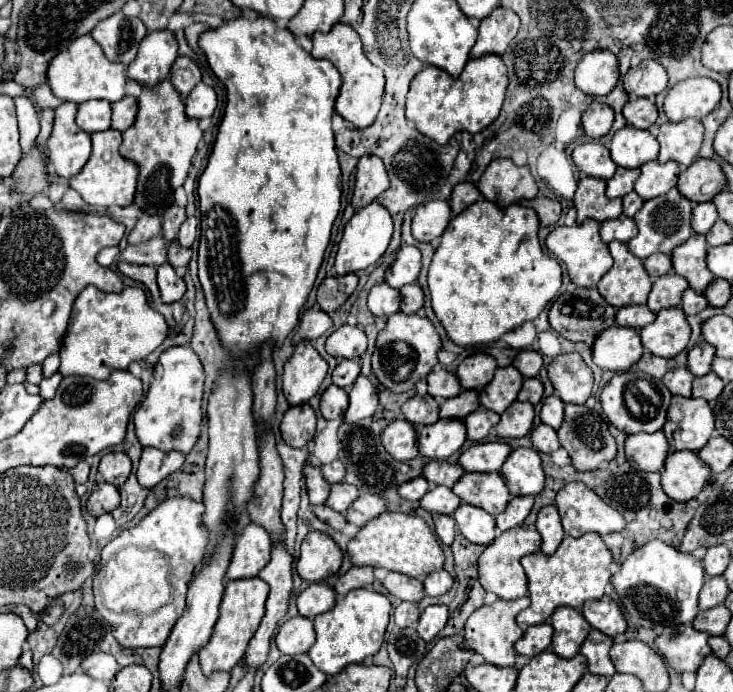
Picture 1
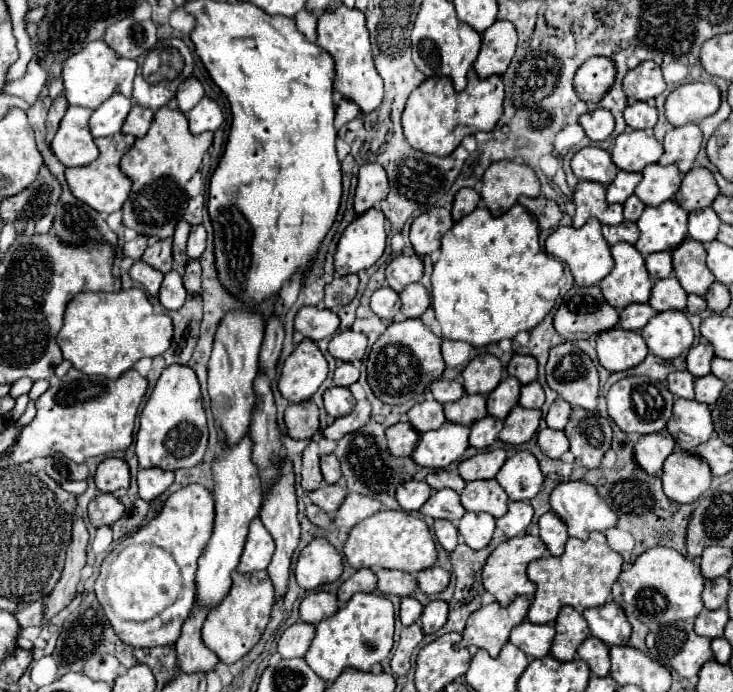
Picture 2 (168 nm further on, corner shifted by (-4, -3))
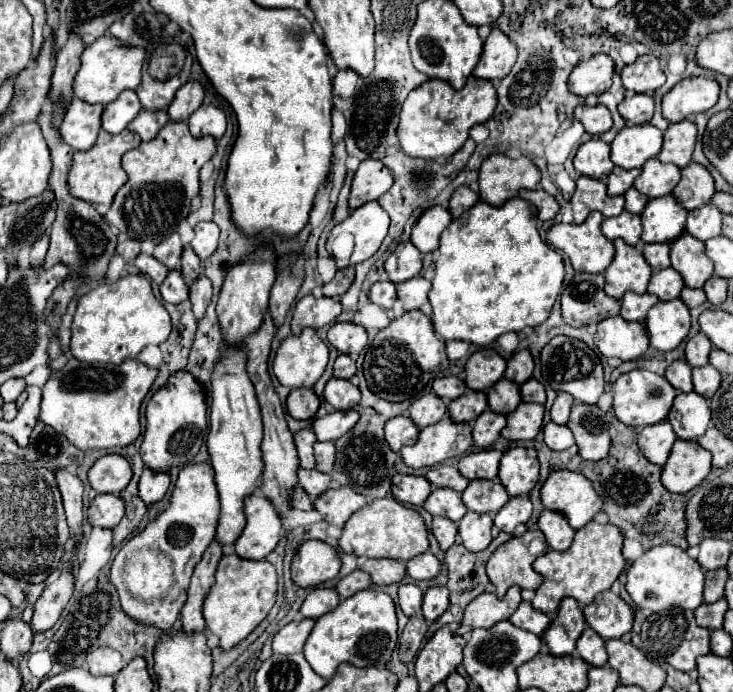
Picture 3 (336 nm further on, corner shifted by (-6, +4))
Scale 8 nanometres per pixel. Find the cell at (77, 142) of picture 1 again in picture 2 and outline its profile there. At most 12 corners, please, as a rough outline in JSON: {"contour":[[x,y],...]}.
{"contour":[[70,105],[52,141],[64,167],[98,157],[90,109]]}

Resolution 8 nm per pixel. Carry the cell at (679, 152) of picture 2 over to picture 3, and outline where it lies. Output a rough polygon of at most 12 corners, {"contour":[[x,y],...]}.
{"contour":[[670,124],[664,132],[660,162],[684,168],[692,160],[696,124]]}

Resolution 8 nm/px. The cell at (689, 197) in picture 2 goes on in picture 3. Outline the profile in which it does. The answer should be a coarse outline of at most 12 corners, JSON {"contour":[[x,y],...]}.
{"contour":[[690,162],[672,196],[682,208],[710,202],[714,178]]}

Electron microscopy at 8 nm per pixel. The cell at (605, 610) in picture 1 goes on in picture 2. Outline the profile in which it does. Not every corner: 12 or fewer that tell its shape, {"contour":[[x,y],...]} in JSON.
{"contour":[[611,602],[582,615],[606,645],[628,645],[630,623]]}

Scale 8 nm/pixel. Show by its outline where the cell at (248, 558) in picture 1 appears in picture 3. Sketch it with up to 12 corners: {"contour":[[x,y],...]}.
{"contour":[[262,494],[244,500],[246,526],[234,542],[248,560],[266,558],[282,522]]}

